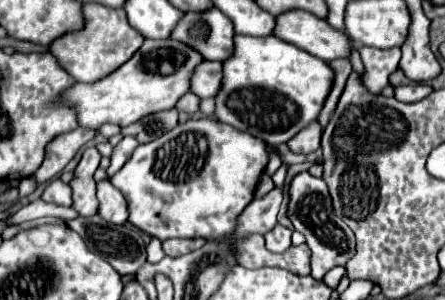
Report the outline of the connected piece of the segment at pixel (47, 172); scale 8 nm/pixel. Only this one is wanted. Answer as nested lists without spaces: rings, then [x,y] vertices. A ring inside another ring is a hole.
[[[74,129],[66,135],[60,135],[52,141],[52,145],[46,147],[46,159],[44,163],[40,165],[40,169],[34,173],[34,179],[38,183],[46,183],[50,181],[54,175],[58,175],[66,165],[68,161],[76,155],[76,151],[88,143],[92,137],[96,135],[94,129]]]

